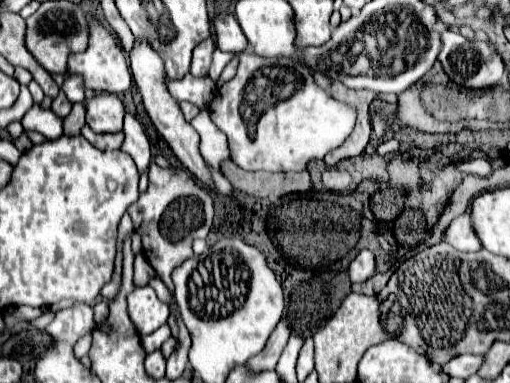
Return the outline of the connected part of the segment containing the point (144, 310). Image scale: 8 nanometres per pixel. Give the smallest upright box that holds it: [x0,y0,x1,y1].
[127,286,169,336]

